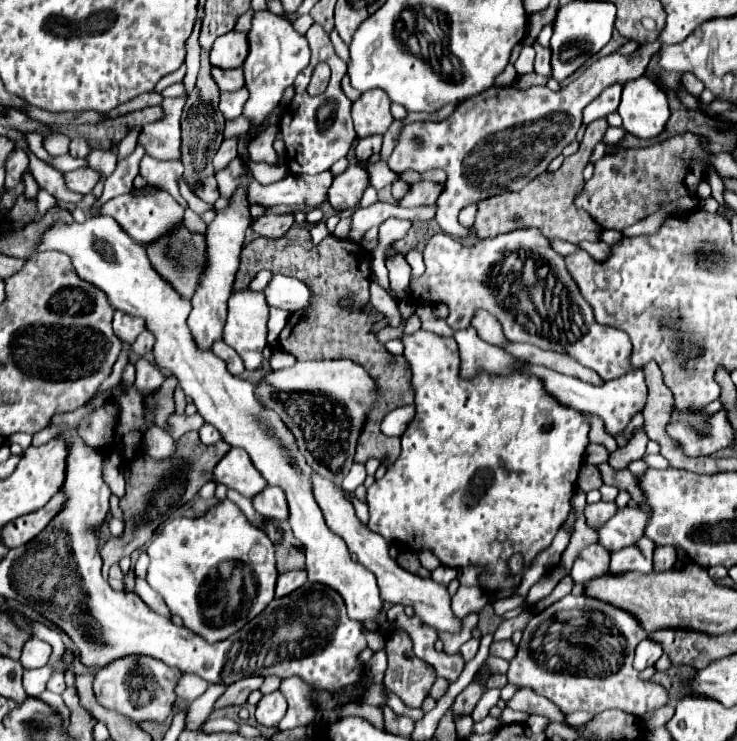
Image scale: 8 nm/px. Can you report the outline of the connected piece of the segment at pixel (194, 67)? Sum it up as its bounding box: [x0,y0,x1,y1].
[184,23,200,93]

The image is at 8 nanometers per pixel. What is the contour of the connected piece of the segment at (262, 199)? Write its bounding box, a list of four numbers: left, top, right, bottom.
[250,171,332,207]

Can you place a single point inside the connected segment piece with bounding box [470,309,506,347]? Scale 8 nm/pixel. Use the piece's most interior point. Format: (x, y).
(486, 327)

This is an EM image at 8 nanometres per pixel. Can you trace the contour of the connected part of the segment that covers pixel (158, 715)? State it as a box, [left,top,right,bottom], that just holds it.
[94,657,182,721]

